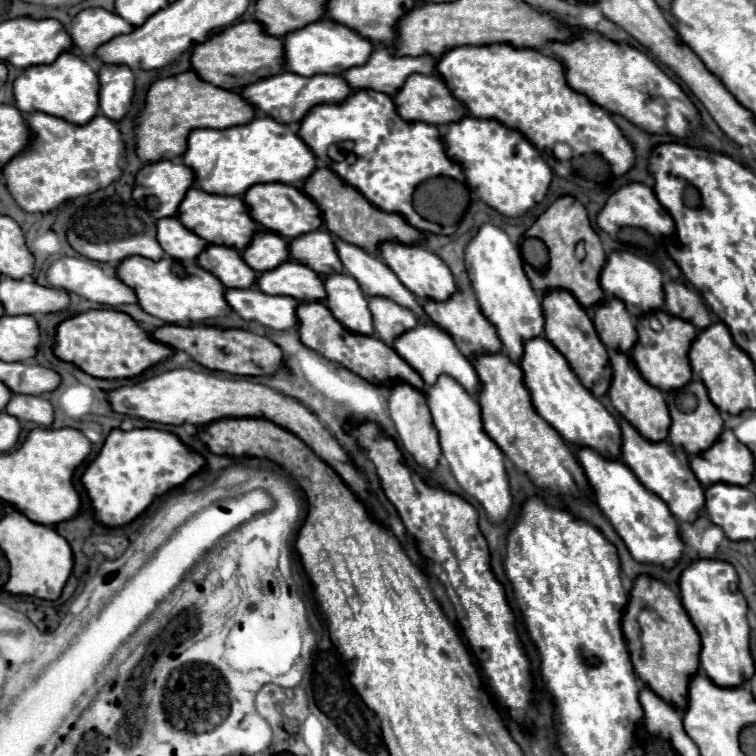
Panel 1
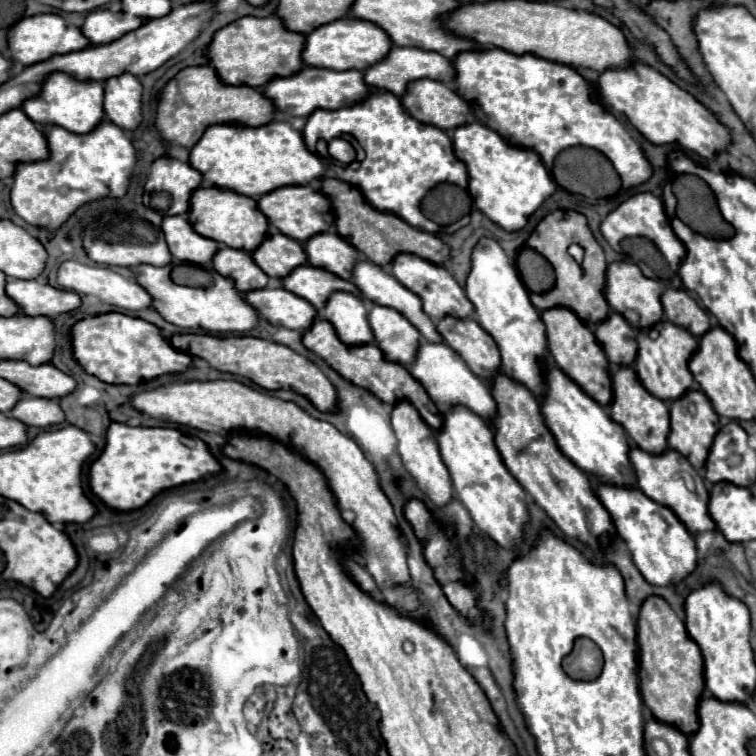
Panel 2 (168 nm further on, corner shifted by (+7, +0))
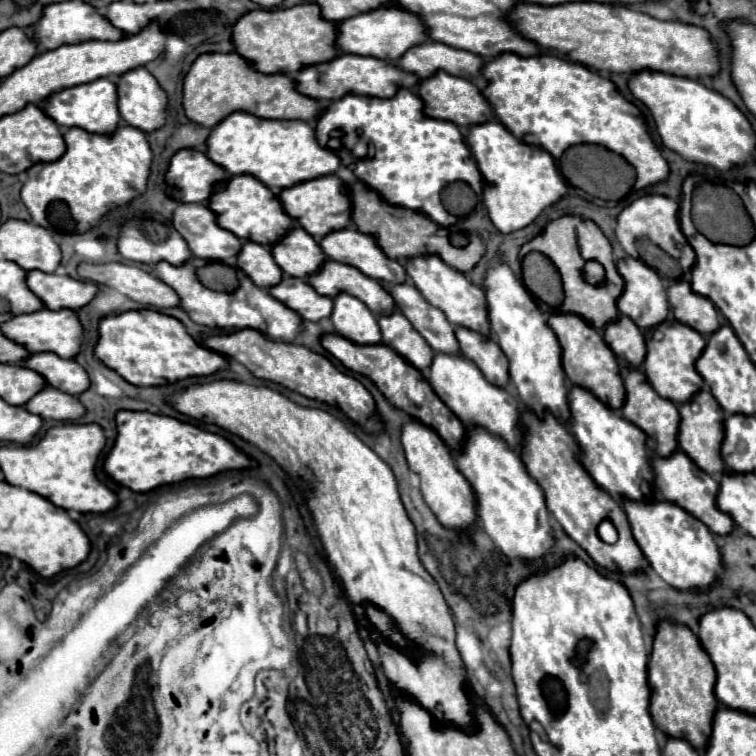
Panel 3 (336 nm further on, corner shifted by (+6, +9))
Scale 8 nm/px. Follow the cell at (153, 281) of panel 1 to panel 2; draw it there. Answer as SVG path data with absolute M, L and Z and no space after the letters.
M139 265L133 267L137 275L137 283L151 295L151 307L169 323L183 329L203 329L209 333L245 333L249 331L259 315L257 311L243 299L243 295L235 289L233 281L221 275L213 275L213 283L209 287L181 287L175 285L169 277L171 265L155 267L155 265Z

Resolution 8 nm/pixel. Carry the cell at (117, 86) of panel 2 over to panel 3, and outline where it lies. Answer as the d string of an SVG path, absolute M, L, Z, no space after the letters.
M134 68L120 76L118 110L128 126L154 132L166 124L168 96L146 68Z

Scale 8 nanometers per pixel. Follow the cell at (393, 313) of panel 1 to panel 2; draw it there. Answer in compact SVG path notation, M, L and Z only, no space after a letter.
M373 305L369 313L369 325L375 335L377 347L389 361L411 363L419 345L419 331L395 309Z

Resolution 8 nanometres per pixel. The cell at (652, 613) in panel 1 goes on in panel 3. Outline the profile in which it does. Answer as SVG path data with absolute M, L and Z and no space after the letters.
M660 624L654 638L654 652L648 664L648 682L652 688L650 714L658 728L670 738L682 738L696 750L706 750L710 720L718 700L714 696L714 664L706 656L700 640L690 628L678 624Z

